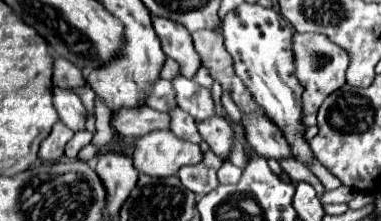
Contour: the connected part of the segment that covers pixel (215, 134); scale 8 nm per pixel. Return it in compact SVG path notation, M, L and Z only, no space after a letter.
M209 117L203 123L197 123L203 141L221 157L221 161L231 159L231 149L235 145L235 129L223 117Z

